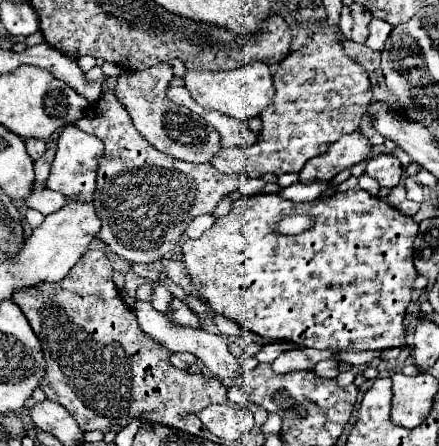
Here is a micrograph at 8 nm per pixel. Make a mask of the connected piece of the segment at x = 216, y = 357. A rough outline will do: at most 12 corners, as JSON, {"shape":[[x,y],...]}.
{"shape":[[150,302],[134,306],[138,324],[170,352],[190,352],[220,380],[240,364],[224,336],[176,328]]}

